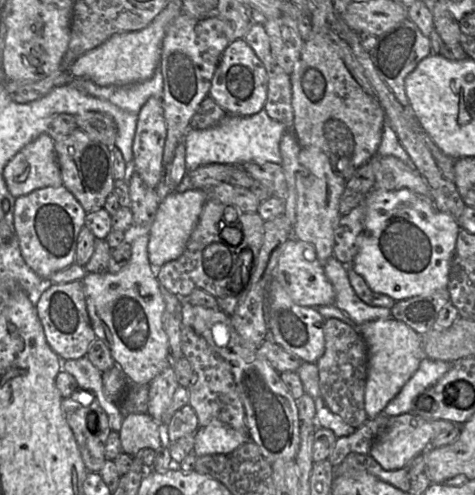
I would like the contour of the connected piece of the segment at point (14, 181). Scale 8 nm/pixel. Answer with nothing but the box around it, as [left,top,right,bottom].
[3,133,62,198]

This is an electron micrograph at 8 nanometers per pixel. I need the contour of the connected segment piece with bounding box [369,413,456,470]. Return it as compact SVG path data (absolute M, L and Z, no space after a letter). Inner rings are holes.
M403 413L389 417L386 427L373 443L370 455L386 470L397 470L407 465L416 455L430 447L433 437L444 430L455 427L455 423L445 420L429 421L415 413Z

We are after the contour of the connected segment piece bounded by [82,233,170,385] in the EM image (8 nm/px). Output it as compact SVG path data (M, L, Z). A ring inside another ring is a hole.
M149 233L137 236L131 243L132 253L128 264L117 273L87 273L82 279L86 307L96 337L105 342L111 355L130 382L148 384L166 367L170 367L169 342L163 327L166 308L161 293L161 284L148 259Z

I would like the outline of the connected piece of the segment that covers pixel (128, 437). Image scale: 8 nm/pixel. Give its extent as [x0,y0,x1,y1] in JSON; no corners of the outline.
[119,413,162,456]

